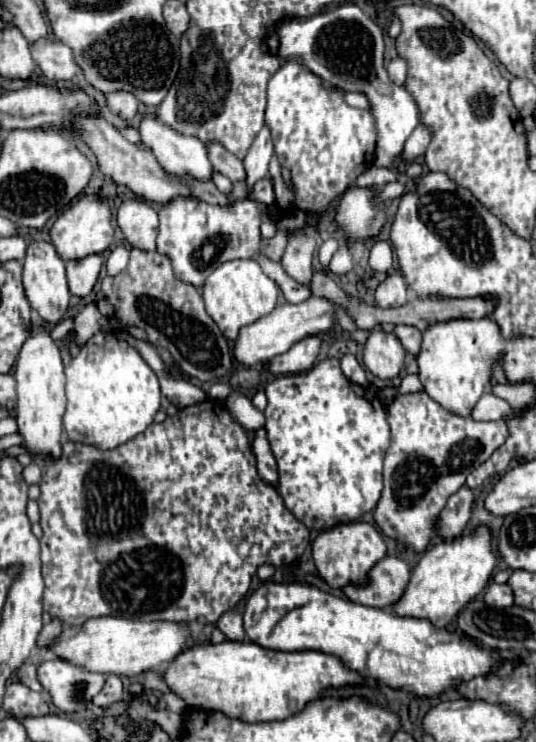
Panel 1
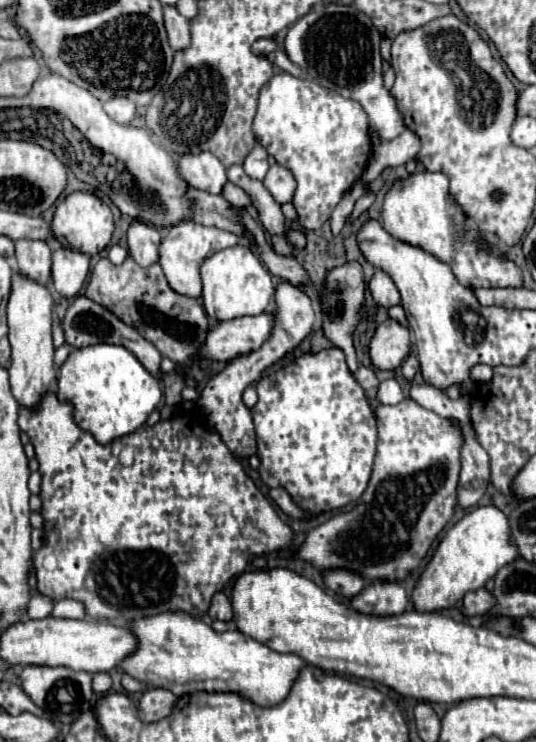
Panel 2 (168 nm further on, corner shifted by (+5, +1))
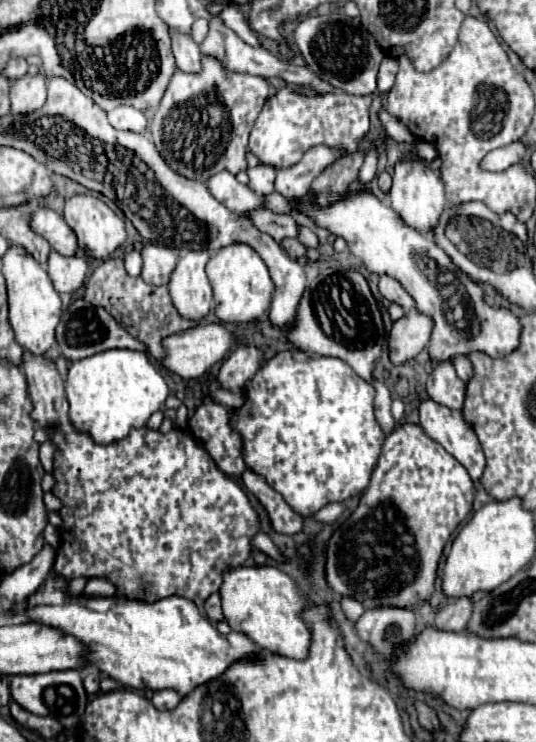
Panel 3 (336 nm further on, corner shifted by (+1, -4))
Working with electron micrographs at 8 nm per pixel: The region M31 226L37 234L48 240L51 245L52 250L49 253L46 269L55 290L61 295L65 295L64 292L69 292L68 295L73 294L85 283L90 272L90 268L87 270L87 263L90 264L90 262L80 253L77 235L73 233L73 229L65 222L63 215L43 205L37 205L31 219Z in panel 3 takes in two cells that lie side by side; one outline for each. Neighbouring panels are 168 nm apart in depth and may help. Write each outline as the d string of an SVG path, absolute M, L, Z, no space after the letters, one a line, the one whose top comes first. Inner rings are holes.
M37 205L31 226L37 234L49 241L52 250L67 257L80 254L77 235L65 222L63 215L52 208Z
M51 250L46 269L55 290L61 295L65 295L64 292L73 294L85 283L89 275L90 268L87 270L87 263L90 264L89 260L81 253L67 257Z

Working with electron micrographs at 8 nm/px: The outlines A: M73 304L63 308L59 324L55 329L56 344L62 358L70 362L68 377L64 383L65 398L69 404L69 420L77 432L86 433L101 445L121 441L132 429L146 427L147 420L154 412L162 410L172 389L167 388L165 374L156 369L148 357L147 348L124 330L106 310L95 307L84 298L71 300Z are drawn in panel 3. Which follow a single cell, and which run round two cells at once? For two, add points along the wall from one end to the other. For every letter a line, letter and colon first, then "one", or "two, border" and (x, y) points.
A: two, border (146, 353), (138, 349), (112, 347), (70, 363)

